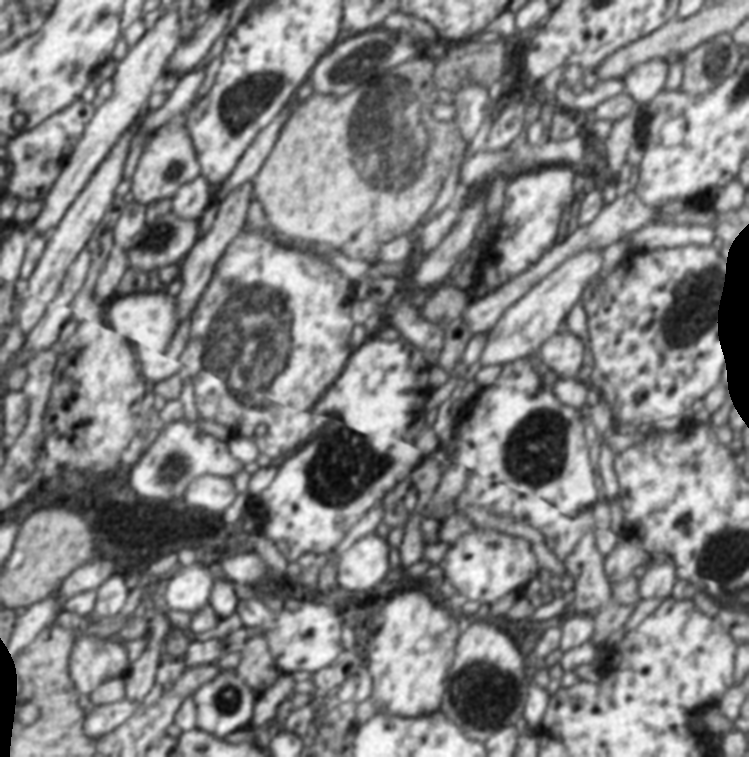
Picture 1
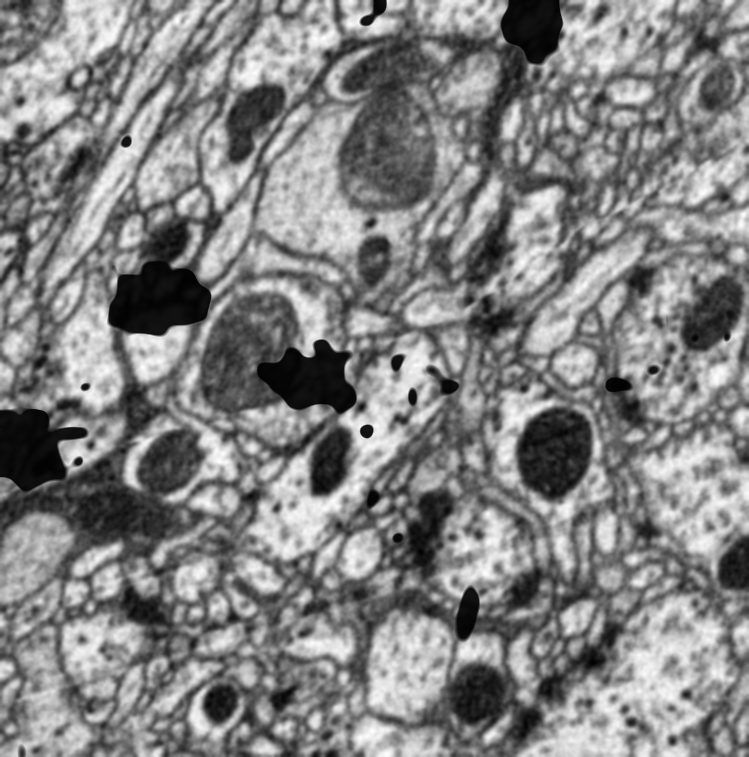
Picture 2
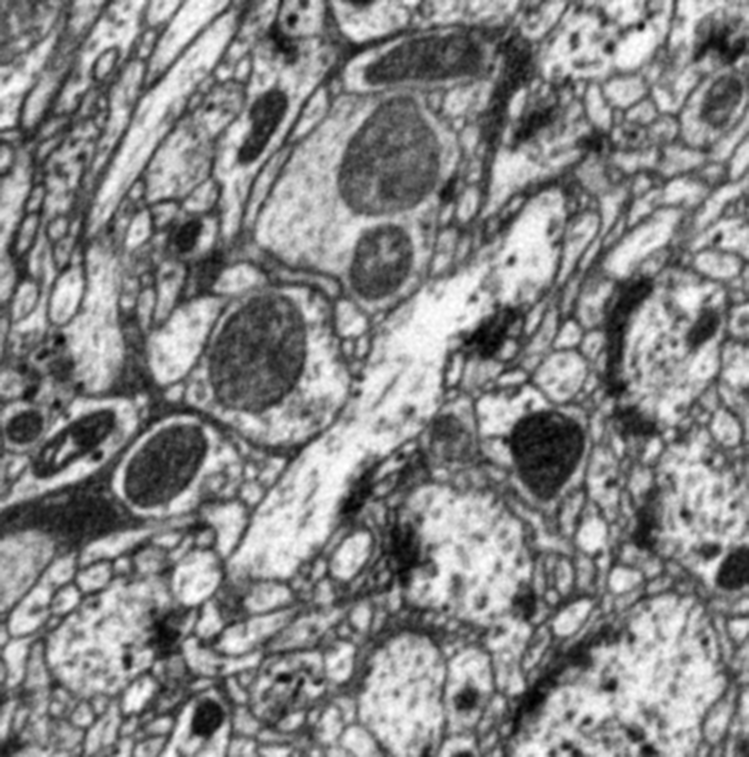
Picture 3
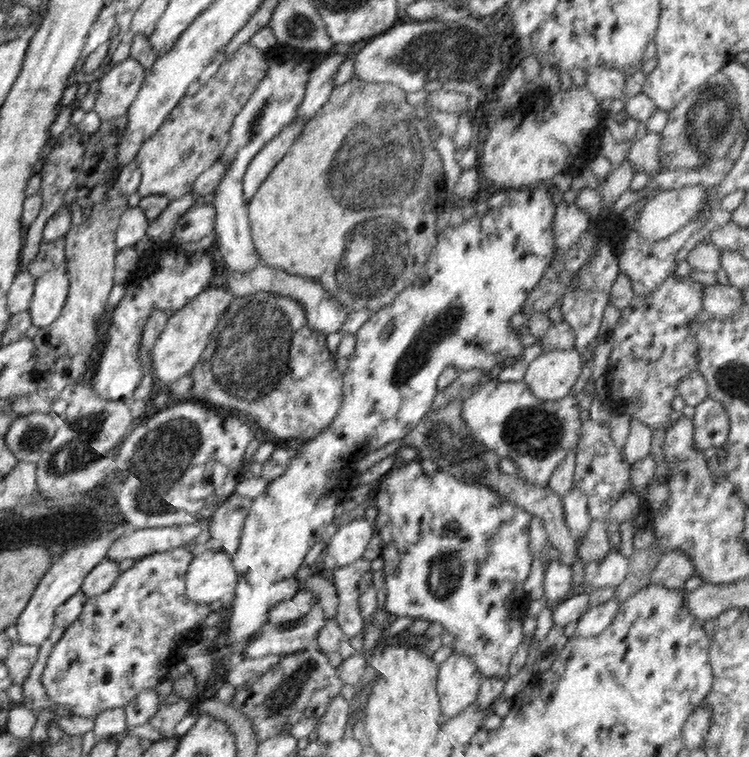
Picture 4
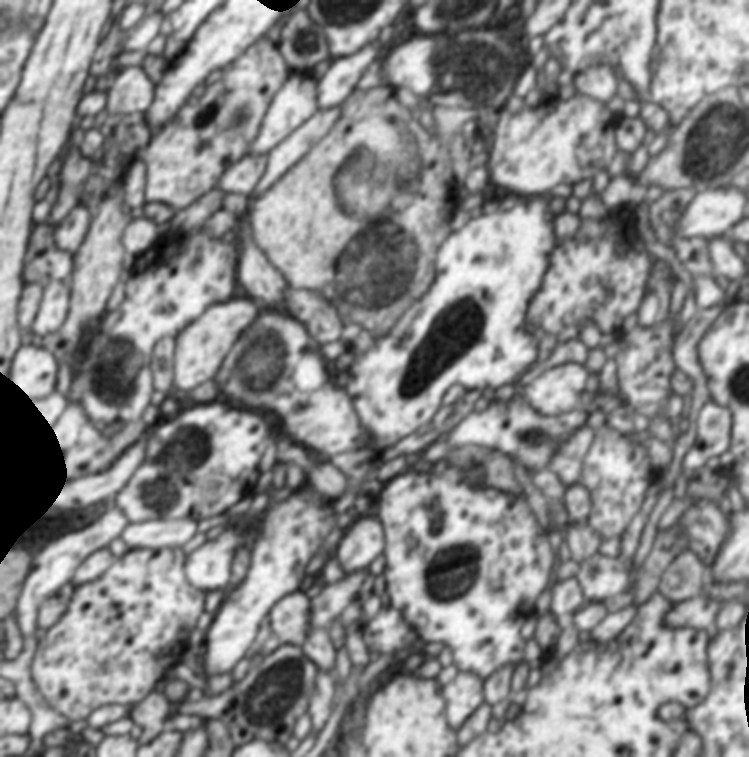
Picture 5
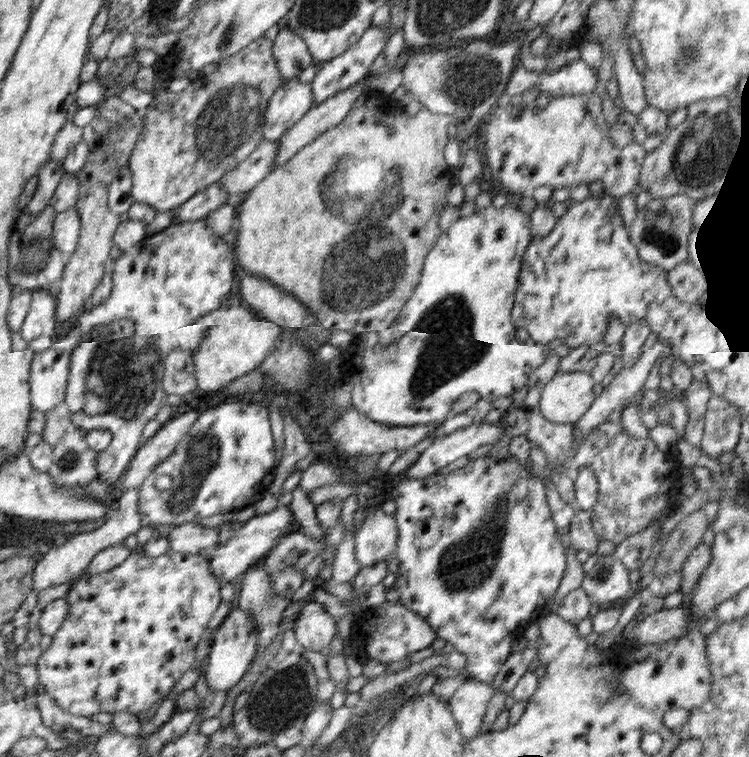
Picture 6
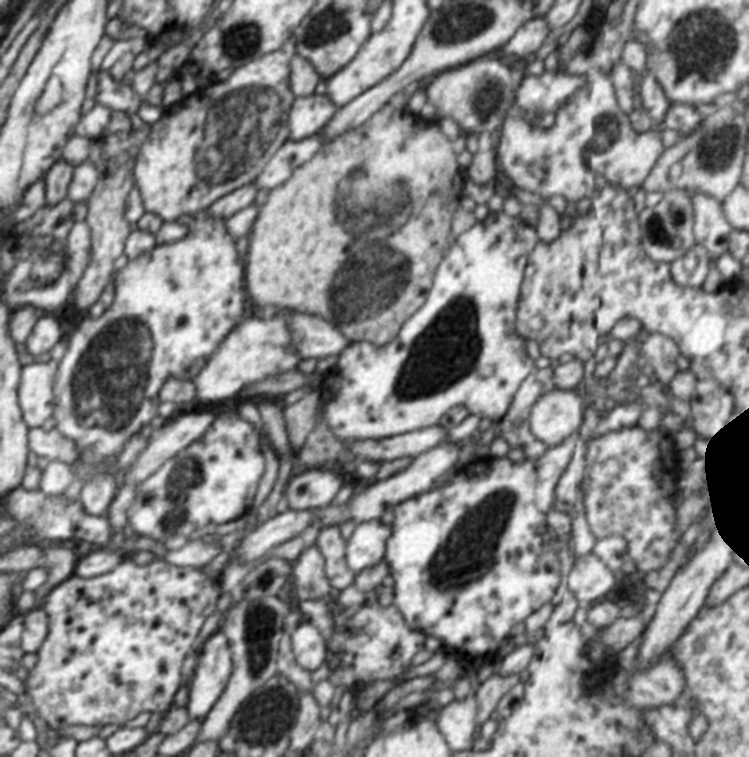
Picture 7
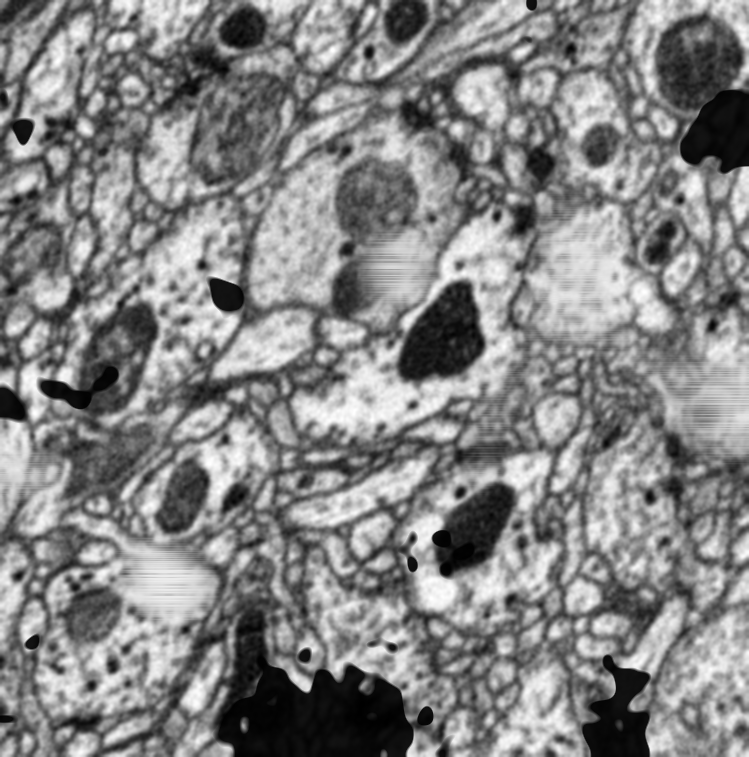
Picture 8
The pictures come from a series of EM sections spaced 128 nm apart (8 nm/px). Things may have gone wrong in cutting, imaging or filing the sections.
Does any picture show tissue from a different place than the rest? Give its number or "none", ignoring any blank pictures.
none

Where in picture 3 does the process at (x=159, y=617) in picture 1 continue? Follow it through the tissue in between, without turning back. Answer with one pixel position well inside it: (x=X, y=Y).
(x=102, y=734)

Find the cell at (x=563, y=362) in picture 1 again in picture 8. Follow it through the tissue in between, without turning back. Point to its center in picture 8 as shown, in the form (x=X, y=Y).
(x=558, y=415)

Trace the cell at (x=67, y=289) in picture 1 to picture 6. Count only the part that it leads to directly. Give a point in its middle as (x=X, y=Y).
(x=41, y=316)

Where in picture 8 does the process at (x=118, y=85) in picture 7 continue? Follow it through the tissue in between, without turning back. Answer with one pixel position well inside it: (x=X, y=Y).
(x=133, y=90)

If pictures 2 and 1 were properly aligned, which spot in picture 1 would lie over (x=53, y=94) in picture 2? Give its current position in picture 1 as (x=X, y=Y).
(x=50, y=85)

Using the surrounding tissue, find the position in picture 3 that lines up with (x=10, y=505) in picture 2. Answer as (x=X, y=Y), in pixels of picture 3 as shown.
(x=2, y=509)

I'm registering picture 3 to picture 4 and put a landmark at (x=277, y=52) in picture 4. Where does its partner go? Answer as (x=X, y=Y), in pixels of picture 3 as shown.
(x=285, y=59)

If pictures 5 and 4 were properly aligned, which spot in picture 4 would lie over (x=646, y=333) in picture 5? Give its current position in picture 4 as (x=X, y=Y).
(x=638, y=326)

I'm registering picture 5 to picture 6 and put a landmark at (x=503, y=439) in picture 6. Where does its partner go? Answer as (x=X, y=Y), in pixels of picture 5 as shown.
(x=492, y=439)

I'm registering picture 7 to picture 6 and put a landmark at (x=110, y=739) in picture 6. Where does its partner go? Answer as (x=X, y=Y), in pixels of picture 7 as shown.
(x=98, y=749)

